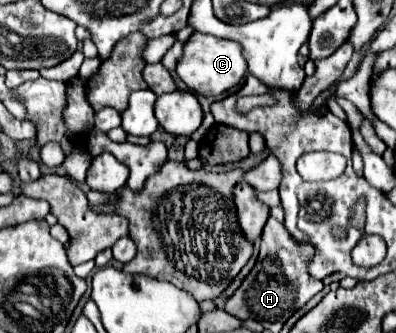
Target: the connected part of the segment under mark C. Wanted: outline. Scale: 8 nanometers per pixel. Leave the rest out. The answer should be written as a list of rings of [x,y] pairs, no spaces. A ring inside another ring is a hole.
[[[196,32],[184,46],[184,56],[178,60],[176,72],[186,82],[186,86],[196,94],[212,94],[218,96],[230,88],[234,88],[248,72],[246,58],[242,52],[242,46],[232,40],[216,38],[210,34]]]

